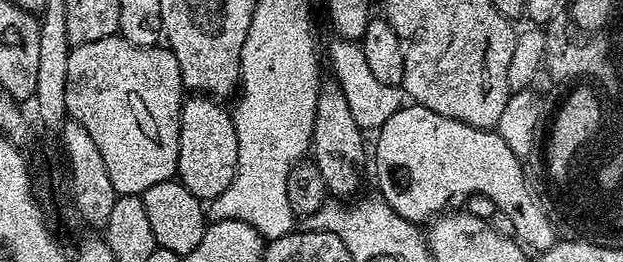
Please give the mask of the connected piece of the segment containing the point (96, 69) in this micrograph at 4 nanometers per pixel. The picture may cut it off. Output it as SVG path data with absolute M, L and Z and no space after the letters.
M117 34L98 38L98 42L78 44L72 49L66 69L66 110L71 119L86 126L86 134L90 134L94 146L98 146L98 154L102 154L102 162L106 162L106 174L110 174L117 196L140 196L150 190L150 186L158 186L158 182L176 176L180 107L185 99L178 58L174 58L167 46L134 46Z

